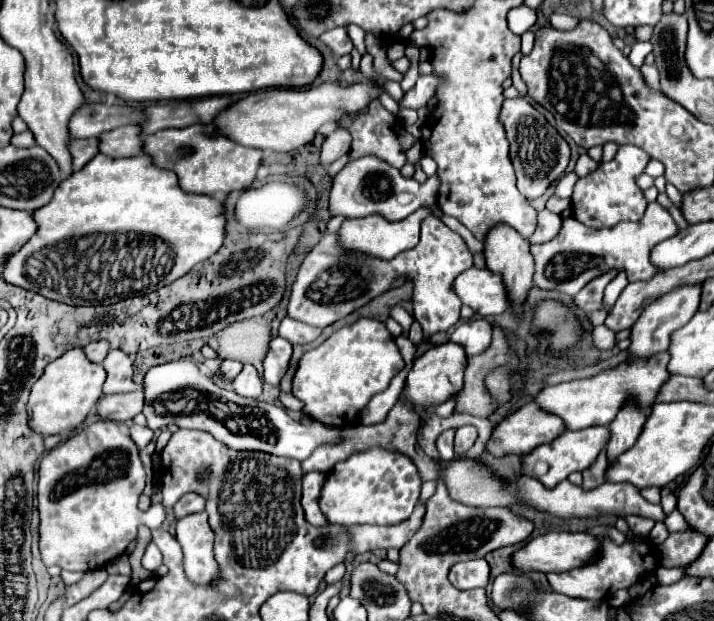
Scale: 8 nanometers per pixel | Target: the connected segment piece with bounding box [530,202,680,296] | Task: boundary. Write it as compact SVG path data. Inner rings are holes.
M658 202L648 204L646 214L640 222L620 222L614 228L596 230L576 222L574 218L566 218L562 222L562 230L558 232L558 236L554 236L546 244L530 246L530 252L536 262L534 284L540 288L560 290L568 296L574 296L590 280L610 270L618 270L618 272L624 270L628 276L628 282L650 280L652 276L662 272L650 262L652 248L658 242L678 234L678 230L680 228L676 226L676 222L668 222L668 210L664 210ZM578 242L584 242L584 244L578 244Z

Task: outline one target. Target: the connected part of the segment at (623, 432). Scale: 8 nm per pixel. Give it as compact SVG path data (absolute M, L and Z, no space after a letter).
M626 402L620 408L620 412L616 414L616 418L610 422L608 462L614 460L626 448L632 448L632 444L640 436L640 430L644 426L644 420L646 420L646 414L644 414L644 410L638 404Z

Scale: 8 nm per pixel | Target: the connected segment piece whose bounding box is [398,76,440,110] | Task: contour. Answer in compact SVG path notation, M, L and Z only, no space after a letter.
M420 76L416 86L404 94L404 98L398 102L402 108L420 108L426 106L428 100L434 96L434 88L440 84L436 76Z

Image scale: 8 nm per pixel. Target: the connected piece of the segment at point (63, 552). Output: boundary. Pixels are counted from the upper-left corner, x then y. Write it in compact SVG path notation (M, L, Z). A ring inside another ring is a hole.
M98 420L88 424L84 430L68 438L66 442L52 448L38 468L38 514L40 514L40 554L44 566L60 566L72 572L90 572L108 566L112 558L126 552L126 546L136 538L138 526L145 525L150 530L162 528L166 520L166 508L162 504L152 504L148 512L138 510L138 496L144 490L146 474L138 458L138 448L132 444L128 430L118 422Z

